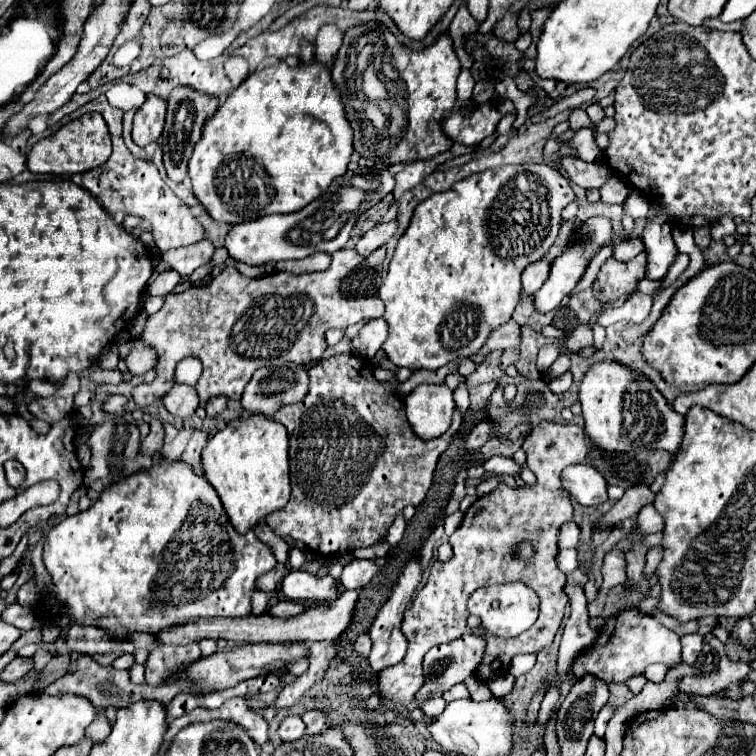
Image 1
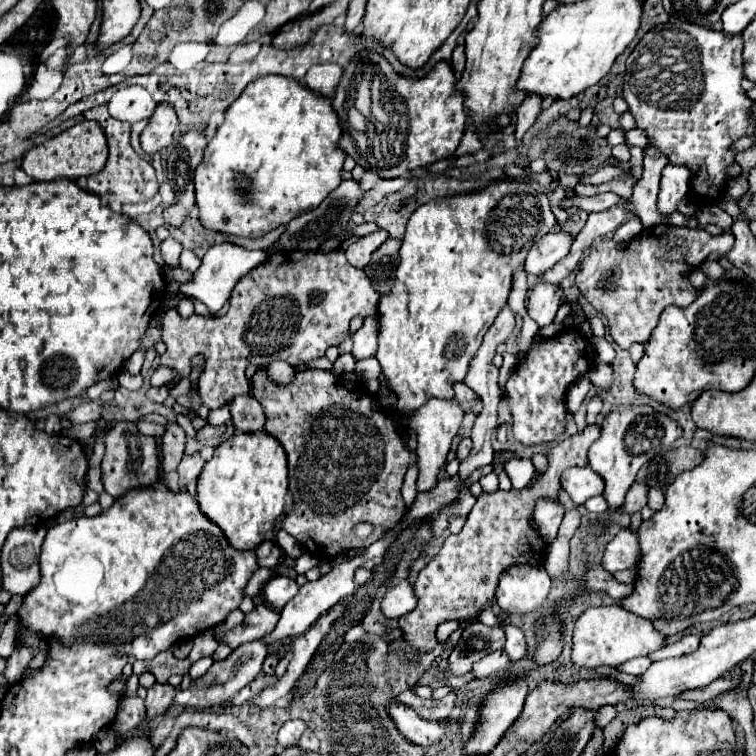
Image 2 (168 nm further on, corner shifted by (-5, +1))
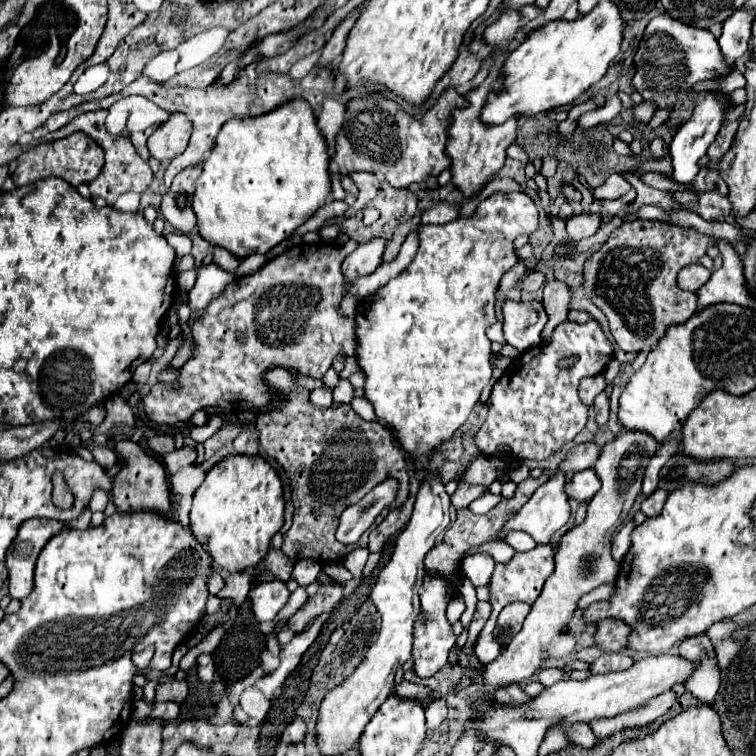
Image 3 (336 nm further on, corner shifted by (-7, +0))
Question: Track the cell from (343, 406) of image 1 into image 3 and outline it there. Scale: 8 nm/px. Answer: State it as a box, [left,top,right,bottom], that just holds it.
[257,369,409,563]

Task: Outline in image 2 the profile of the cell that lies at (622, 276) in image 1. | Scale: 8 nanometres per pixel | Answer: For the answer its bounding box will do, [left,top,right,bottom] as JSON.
[575,224,735,350]

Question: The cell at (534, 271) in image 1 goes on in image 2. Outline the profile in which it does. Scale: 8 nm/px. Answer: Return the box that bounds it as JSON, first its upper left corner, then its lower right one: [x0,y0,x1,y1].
[525,232,573,276]

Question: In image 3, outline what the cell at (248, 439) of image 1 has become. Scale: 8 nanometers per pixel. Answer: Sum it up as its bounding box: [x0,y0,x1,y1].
[191,455,283,573]

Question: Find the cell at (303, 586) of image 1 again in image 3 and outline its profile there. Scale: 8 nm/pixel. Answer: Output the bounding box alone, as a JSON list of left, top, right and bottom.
[249,579,291,623]

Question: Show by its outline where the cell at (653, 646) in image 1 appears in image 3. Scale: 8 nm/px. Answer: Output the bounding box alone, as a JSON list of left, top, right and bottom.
[577,619,631,663]

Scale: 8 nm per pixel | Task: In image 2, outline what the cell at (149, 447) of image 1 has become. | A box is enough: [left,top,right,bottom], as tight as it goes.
[161,424,187,472]

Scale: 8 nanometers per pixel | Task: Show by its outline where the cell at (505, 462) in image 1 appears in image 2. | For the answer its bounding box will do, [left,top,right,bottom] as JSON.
[505,458,535,488]

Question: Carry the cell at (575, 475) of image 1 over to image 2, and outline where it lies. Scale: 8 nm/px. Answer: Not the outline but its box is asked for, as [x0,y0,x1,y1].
[561,466,603,506]

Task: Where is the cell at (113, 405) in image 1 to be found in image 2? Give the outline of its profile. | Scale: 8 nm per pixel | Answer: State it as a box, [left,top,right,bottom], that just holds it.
[67,402,103,424]

